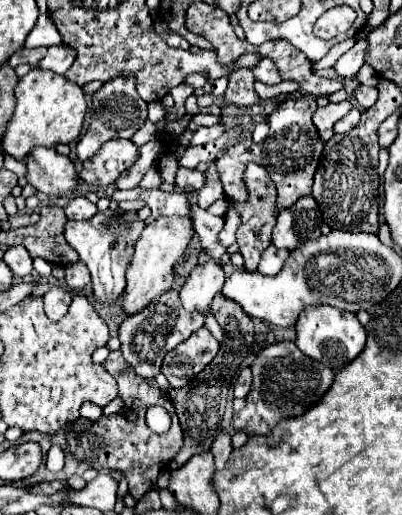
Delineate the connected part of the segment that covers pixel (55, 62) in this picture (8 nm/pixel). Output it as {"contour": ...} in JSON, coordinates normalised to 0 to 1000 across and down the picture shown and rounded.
{"contour":[[[147,87],[147,91],[122,91],[117,107],[97,118],[102,134],[127,134],[137,142],[162,142],[187,118],[187,95],[167,91],[167,87]]]}

